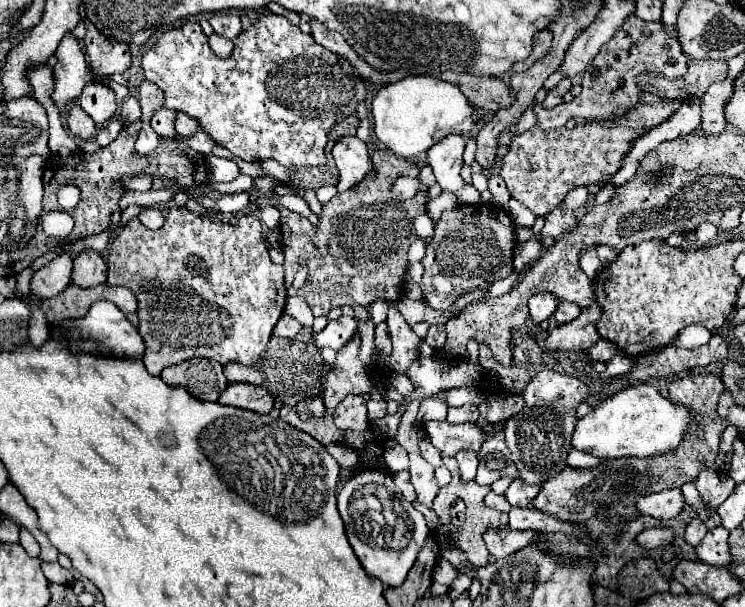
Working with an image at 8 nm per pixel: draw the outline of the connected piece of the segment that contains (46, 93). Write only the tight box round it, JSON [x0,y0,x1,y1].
[26,65,54,109]

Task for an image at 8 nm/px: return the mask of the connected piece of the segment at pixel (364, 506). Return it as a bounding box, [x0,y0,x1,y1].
[338,471,432,587]

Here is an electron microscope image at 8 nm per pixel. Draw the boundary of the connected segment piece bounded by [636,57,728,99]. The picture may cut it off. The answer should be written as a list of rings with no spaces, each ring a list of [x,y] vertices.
[[[688,57],[688,71],[684,77],[666,79],[658,73],[640,73],[636,77],[638,87],[644,93],[654,93],[662,99],[690,99],[702,97],[708,87],[716,81],[724,81],[728,77],[728,63],[726,61],[712,61],[712,59],[690,59]]]

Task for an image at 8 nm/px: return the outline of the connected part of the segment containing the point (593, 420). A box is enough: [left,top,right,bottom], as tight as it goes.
[572,383,690,459]

